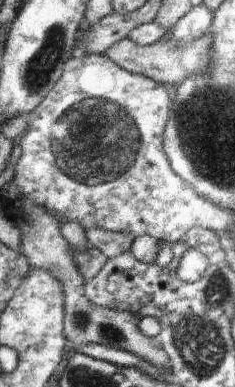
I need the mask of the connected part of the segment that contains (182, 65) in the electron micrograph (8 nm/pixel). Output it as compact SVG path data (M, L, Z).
M210 31L188 44L177 44L169 36L161 35L157 42L142 46L131 41L128 37L124 37L122 40L115 42L106 51L105 55L127 71L150 77L160 84L177 87L185 81L186 77L206 70L210 62L211 42L212 35Z

